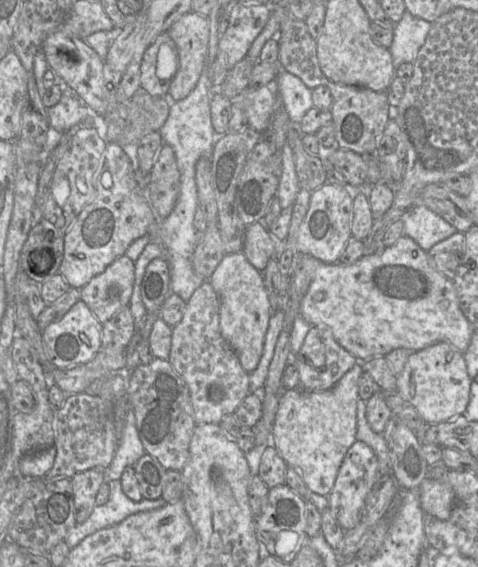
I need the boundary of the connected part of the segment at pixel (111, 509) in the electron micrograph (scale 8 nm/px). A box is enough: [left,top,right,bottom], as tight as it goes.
[65,480,167,549]

